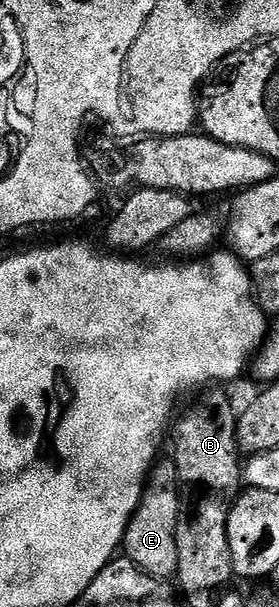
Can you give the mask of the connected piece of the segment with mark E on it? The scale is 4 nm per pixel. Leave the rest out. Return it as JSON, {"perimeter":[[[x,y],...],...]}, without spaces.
{"perimeter":[[[161,459],[154,464],[145,487],[141,505],[129,521],[123,542],[124,556],[138,565],[143,572],[162,579],[176,578],[179,567],[177,524],[181,521],[183,493],[179,488],[177,468],[171,459]]]}

